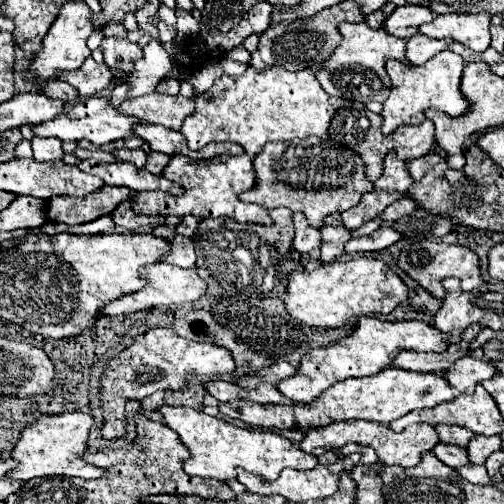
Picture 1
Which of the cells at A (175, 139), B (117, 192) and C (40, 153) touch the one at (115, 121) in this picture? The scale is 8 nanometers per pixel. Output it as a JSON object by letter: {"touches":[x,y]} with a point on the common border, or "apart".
{"A":{"touches":[134,127]},"B":"apart","C":{"touches":[50,138]}}

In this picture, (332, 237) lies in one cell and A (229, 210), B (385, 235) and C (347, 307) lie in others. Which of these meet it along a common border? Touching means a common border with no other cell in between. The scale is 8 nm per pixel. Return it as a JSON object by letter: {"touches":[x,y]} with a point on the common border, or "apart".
{"A":"apart","B":{"touches":[345,244]},"C":{"touches":[330,261]}}

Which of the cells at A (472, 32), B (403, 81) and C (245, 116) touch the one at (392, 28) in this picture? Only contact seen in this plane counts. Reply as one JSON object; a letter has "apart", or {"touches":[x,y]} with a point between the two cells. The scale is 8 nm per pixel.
{"A":{"touches":[426,22]},"B":"apart","C":"apart"}

